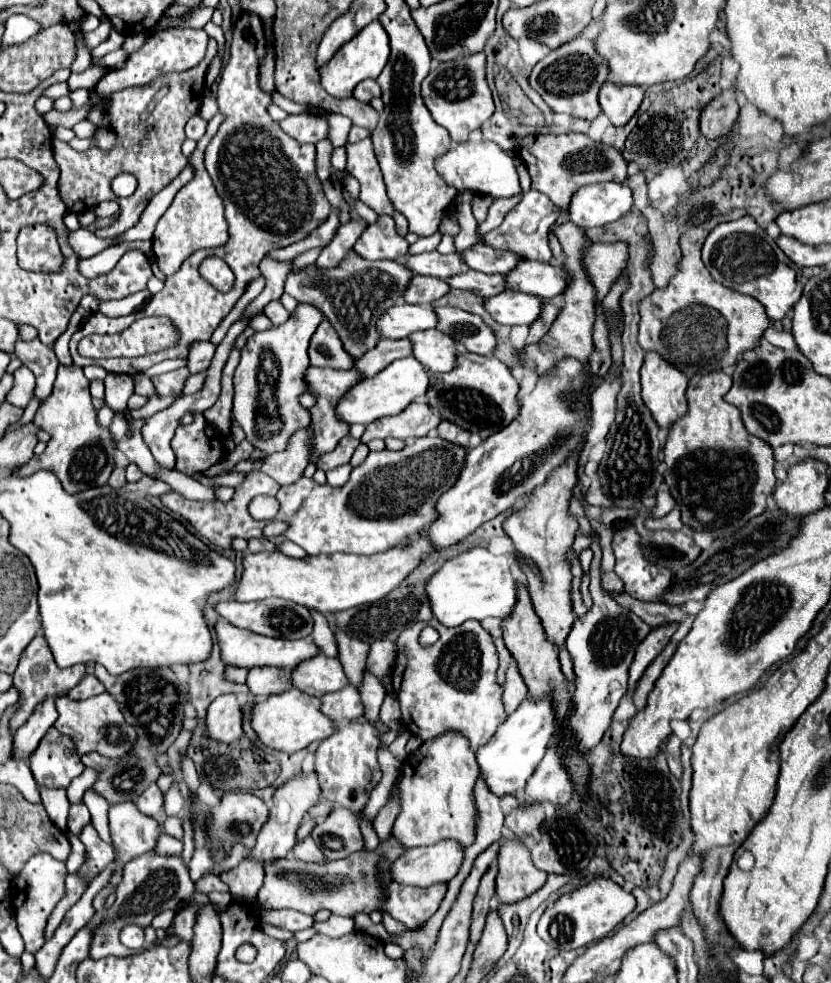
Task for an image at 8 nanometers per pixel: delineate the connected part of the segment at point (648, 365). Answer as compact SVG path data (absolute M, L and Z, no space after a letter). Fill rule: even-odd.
M646 352L640 376L642 376L642 398L644 398L646 406L650 408L658 426L668 428L676 418L680 418L684 414L684 410L688 410L686 396L684 396L688 378L680 370L676 370L676 366L666 362L658 352Z

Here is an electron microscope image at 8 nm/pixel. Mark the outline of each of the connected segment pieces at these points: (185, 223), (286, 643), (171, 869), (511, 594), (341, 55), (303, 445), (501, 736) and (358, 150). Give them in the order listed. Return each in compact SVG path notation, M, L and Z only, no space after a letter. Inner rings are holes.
M216 114L210 122L208 122L208 130L206 134L198 140L196 150L190 156L190 166L194 170L194 178L180 188L180 192L176 194L172 206L164 212L164 216L160 218L156 230L154 230L154 254L156 254L156 262L158 268L170 276L176 270L180 270L182 262L196 250L200 248L216 248L222 246L228 240L228 224L224 218L224 206L220 196L216 194L216 188L208 176L208 172L204 170L204 148L208 146L208 142L216 136L216 130L222 122L222 114Z
M218 620L216 626L216 638L220 646L220 658L226 666L238 666L238 668L254 668L254 666L276 666L276 668L286 668L292 670L298 666L302 660L312 658L318 654L318 648L314 644L308 644L304 640L280 640L280 638L268 638L260 634L252 634L248 630L240 630L232 626L226 620Z
M156 850L142 854L140 858L128 862L124 866L124 878L116 888L116 902L104 914L104 922L100 922L100 930L96 930L96 938L92 940L92 954L90 958L104 958L104 956L132 956L138 952L128 950L120 944L118 934L126 924L140 924L148 926L150 920L164 912L164 910L182 910L192 896L194 882L190 880L190 872L182 860L182 856L162 856Z
M472 548L448 560L426 582L426 596L432 616L442 626L460 626L466 620L484 620L488 616L506 618L516 604L516 580L510 572L510 566L518 560L520 558L516 554L494 556L484 548Z
M376 22L368 24L364 30L360 30L350 42L346 42L326 64L322 64L318 68L320 72L320 84L322 88L336 96L336 98L348 98L352 96L352 90L358 82L366 80L366 78L376 78L380 74L380 70L386 66L390 54L390 46L388 46L388 34L386 30Z
M302 428L292 436L292 442L288 444L288 450L268 454L268 458L264 458L264 462L242 460L227 473L247 473L248 470L258 468L258 470L266 472L268 476L272 476L280 486L294 484L294 482L298 482L302 478L304 468L308 466L308 454L310 454L308 436L310 436L308 428Z
M530 696L520 704L520 708L498 726L496 734L476 750L476 762L480 768L480 778L486 782L488 790L498 798L514 796L524 790L528 778L534 774L538 762L544 758L550 738L554 734L554 710L548 700L534 702Z
M362 140L358 144L346 144L346 156L348 164L346 171L354 176L360 184L359 199L376 210L378 214L388 214L396 222L396 232L400 236L408 234L408 222L406 218L394 210L394 206L388 202L382 172L378 168L378 160L372 148L372 140Z

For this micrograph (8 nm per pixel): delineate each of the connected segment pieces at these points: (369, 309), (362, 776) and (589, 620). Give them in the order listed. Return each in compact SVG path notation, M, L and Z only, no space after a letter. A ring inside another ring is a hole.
M350 250L334 268L318 268L316 264L310 264L298 272L290 272L284 292L296 298L296 302L308 302L320 308L340 334L348 354L354 354L356 360L378 340L376 320L388 306L400 302L408 278L412 278L412 272L404 264L390 260L372 262L356 254L356 250Z
M348 722L344 726L338 726L334 734L322 740L316 750L316 772L322 786L322 796L358 814L370 800L370 792L376 788L382 776L376 752L378 736L370 724Z
M593 532L590 533L590 537L593 560L588 574L594 606L584 616L576 618L572 632L568 634L568 640L566 640L566 648L572 656L574 672L576 672L574 700L572 700L574 710L566 722L566 728L576 738L582 752L588 752L592 746L596 746L602 734L606 732L612 720L612 714L618 708L620 698L626 694L628 668L632 664L634 652L652 630L646 622L642 622L630 610L624 610L614 598L608 598L608 594L602 590L600 573L602 551Z

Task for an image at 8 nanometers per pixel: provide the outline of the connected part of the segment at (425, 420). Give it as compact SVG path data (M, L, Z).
M412 402L406 410L402 410L396 416L388 416L388 418L380 418L372 424L366 426L364 436L360 438L364 444L372 438L382 438L386 440L388 436L392 438L422 438L426 436L430 430L434 430L440 424L440 418L428 408L428 404L418 404Z

